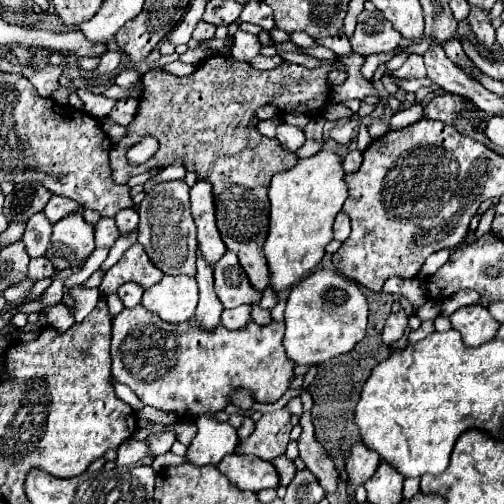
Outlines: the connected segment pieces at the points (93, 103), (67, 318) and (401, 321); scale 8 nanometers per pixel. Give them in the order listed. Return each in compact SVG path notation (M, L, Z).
M80 88L76 92L80 94L82 102L88 106L88 114L90 116L96 116L96 118L106 118L112 112L114 104L118 102L116 98L106 98L102 94L94 94L88 88Z
M56 304L56 306L50 306L44 310L48 314L48 324L52 328L56 328L58 332L66 332L72 324L74 324L74 314L72 314L72 308L68 308L66 304Z
M396 312L396 314L390 314L388 320L386 320L386 326L382 330L382 342L386 346L390 346L392 342L400 340L404 336L404 330L408 326L408 318L404 312Z

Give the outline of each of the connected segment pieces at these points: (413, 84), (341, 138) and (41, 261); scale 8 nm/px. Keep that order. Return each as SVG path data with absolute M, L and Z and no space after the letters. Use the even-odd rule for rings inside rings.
M422 78L422 80L402 80L398 84L398 88L404 90L404 92L416 92L420 86L432 86L434 92L440 92L440 88L436 84L432 84L428 78Z
M357 113L353 115L351 120L346 123L346 125L336 125L332 131L329 138L335 140L340 144L347 144L353 134L353 130L356 126L359 126L361 123L361 118L358 116Z
M46 256L30 260L28 280L36 282L36 280L42 280L42 278L54 278L54 274L56 274L56 270L54 270L54 266L50 264L50 260Z

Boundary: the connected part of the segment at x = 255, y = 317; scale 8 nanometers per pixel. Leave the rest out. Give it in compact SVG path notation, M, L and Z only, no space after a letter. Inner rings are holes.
M256 302L256 304L252 304L250 318L252 318L252 322L256 322L256 324L260 324L260 326L266 326L266 324L270 324L270 322L272 322L270 310L264 310L264 308L260 308L260 304L258 304L258 302Z

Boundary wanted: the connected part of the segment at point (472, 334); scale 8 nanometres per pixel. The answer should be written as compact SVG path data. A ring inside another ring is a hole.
M470 304L456 310L450 316L450 322L452 328L462 334L466 346L480 346L484 342L490 342L500 328L500 322L496 322L490 316L488 308L480 304Z

